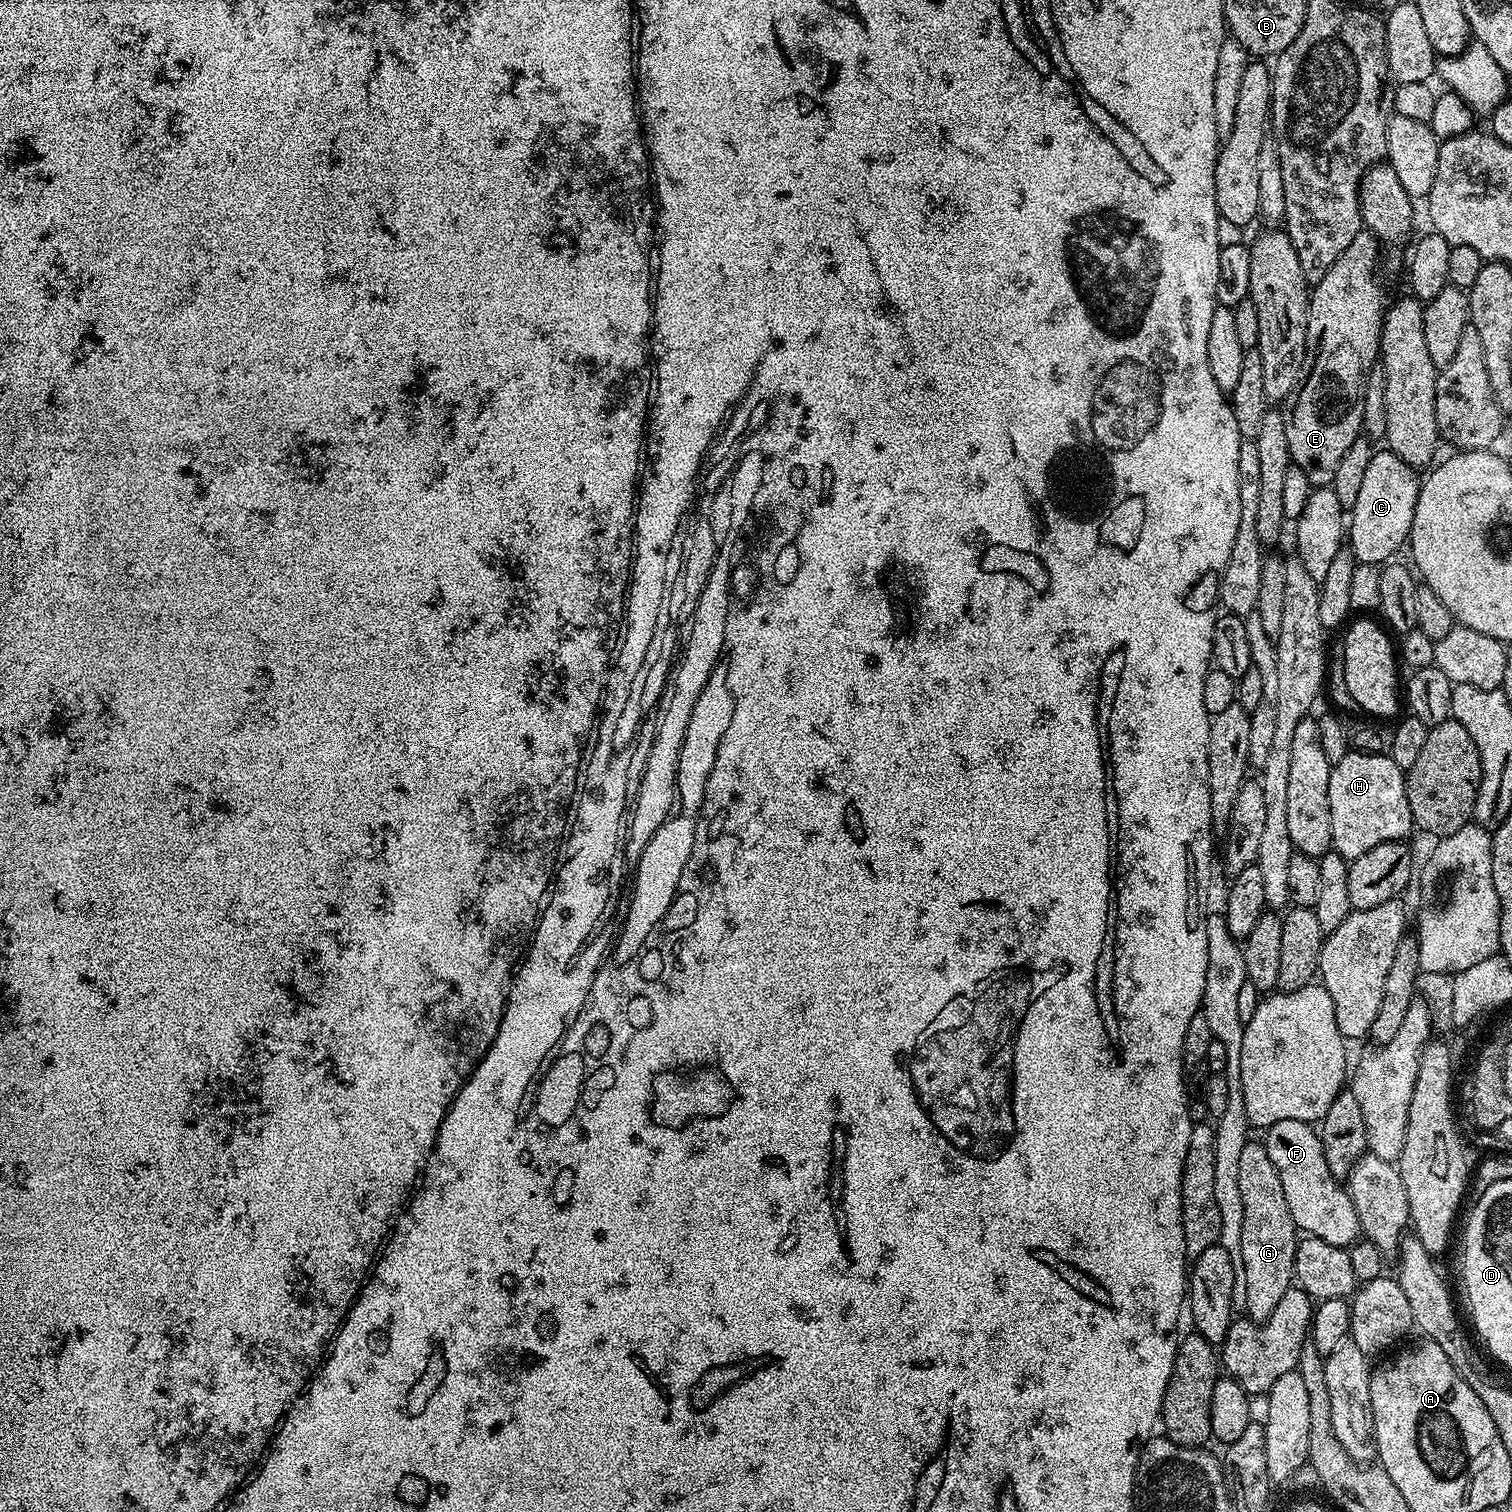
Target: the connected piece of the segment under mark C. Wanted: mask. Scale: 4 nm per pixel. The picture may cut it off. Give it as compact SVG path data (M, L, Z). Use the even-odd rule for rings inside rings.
M1387 450L1373 451L1362 487L1358 489L1358 502L1350 509L1350 523L1346 528L1350 551L1359 563L1383 566L1395 557L1392 555L1403 544L1405 547L1409 543L1421 483L1421 473L1402 462L1402 458Z

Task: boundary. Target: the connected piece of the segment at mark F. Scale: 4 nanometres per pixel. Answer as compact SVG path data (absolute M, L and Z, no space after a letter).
M1297 1120L1274 1122L1274 1126L1263 1133L1262 1143L1266 1154L1270 1154L1270 1162L1274 1162L1278 1170L1278 1178L1282 1178L1282 1194L1286 1194L1286 1206L1297 1229L1309 1236L1322 1238L1322 1242L1330 1242L1332 1246L1348 1248L1361 1235L1360 1219L1347 1187L1330 1174L1320 1132L1314 1129L1312 1124Z

